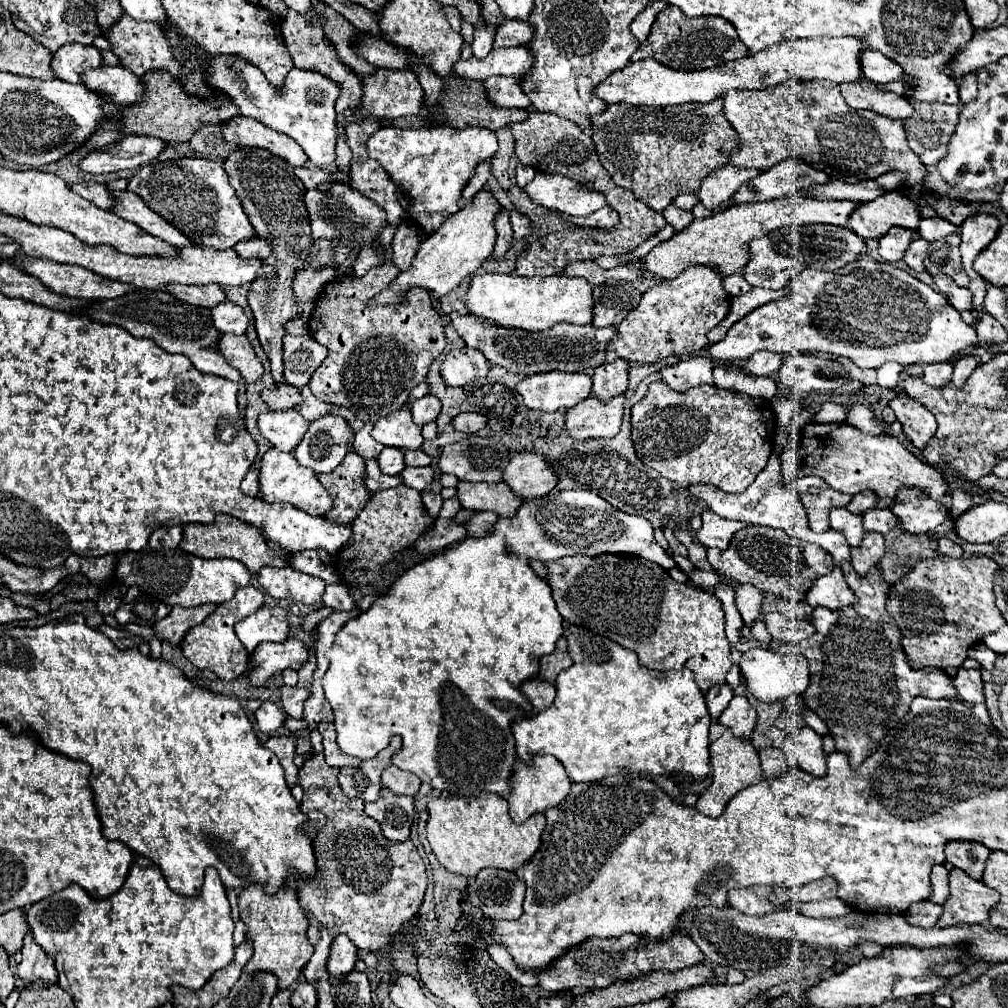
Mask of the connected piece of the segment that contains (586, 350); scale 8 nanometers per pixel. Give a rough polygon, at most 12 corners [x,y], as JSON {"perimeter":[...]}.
{"perimeter":[[450,315],[492,365],[534,375],[606,361],[616,327],[490,329]]}

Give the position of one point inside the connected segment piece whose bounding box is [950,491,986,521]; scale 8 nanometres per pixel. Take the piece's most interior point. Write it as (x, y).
(961, 502)

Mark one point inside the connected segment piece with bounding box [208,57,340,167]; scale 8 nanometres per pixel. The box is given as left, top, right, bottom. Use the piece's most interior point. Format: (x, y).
(304, 108)

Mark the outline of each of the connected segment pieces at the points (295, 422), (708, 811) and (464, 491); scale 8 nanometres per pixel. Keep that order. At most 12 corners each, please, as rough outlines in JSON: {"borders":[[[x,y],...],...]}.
{"borders":[[[266,411],[260,433],[280,451],[292,451],[308,431],[298,411]],[[724,731],[710,745],[712,785],[696,809],[720,817],[764,779],[758,751]],[[458,483],[464,509],[514,517],[522,499],[506,483]]]}

